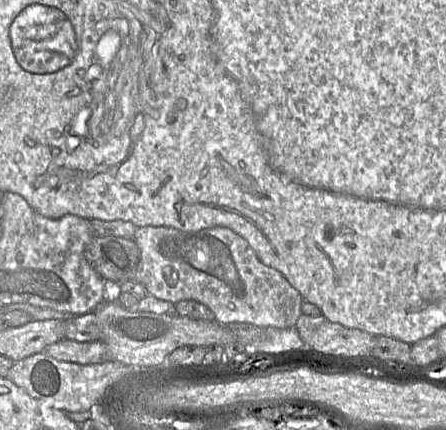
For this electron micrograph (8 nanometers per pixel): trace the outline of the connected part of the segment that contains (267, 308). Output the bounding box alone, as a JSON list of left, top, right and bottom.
[133,226,303,327]

